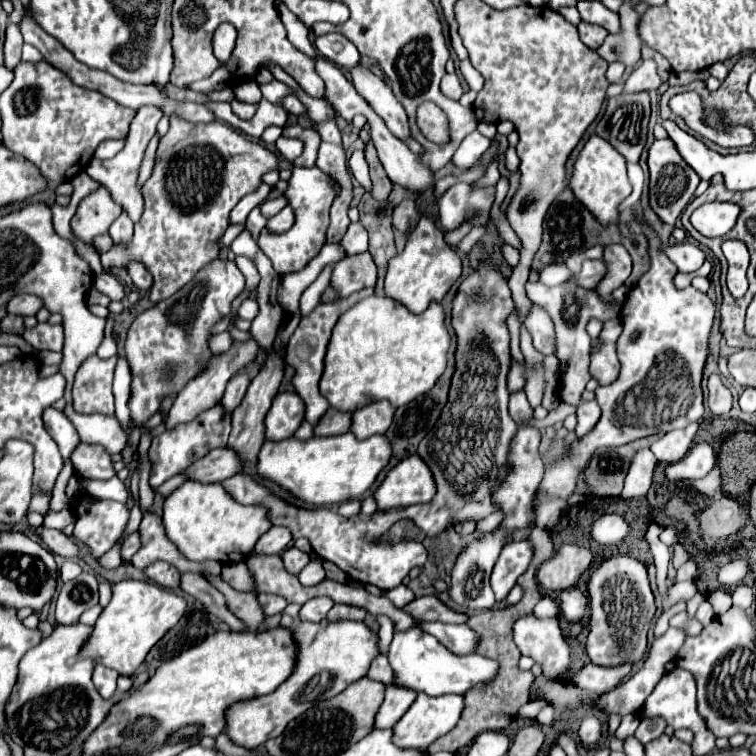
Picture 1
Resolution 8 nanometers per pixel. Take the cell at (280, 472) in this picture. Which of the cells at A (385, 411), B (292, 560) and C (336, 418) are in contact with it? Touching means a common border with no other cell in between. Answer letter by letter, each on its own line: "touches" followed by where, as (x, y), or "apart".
A: touches (365, 438)
B: apart
C: touches (332, 435)

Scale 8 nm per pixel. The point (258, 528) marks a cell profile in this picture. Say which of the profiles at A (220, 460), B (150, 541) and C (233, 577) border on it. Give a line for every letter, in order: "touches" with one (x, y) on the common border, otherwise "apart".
A: touches (204, 482)
B: touches (172, 541)
C: touches (234, 562)

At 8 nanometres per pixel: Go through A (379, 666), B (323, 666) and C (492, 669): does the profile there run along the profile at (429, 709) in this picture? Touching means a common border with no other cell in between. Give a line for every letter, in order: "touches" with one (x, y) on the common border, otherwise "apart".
A: apart
B: apart
C: touches (440, 694)

